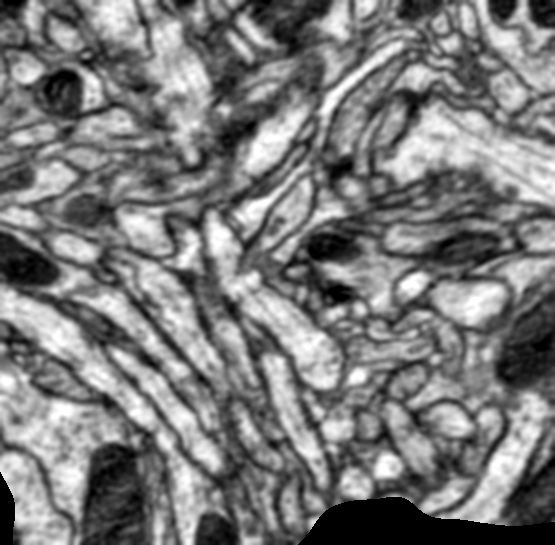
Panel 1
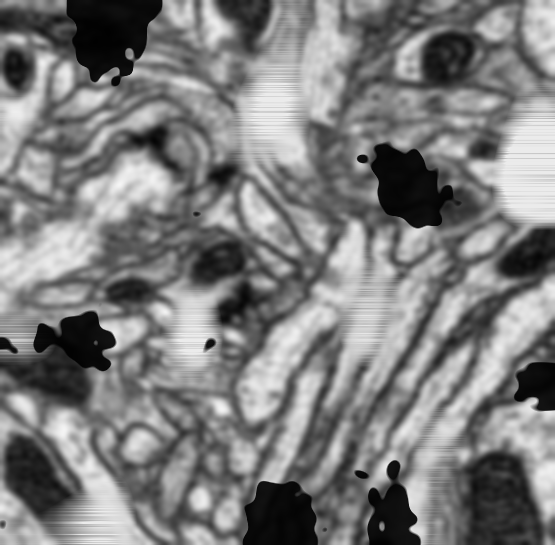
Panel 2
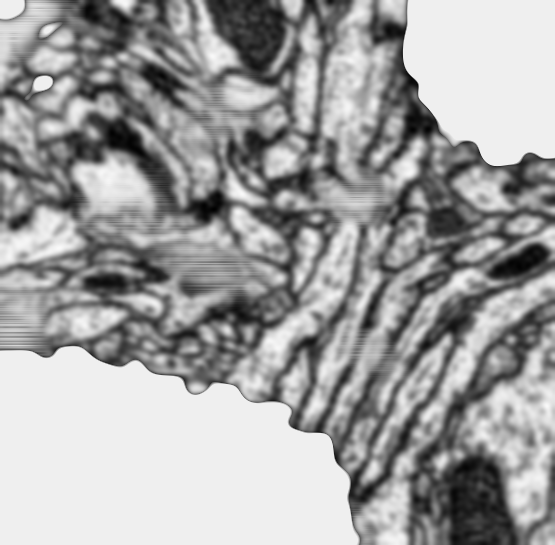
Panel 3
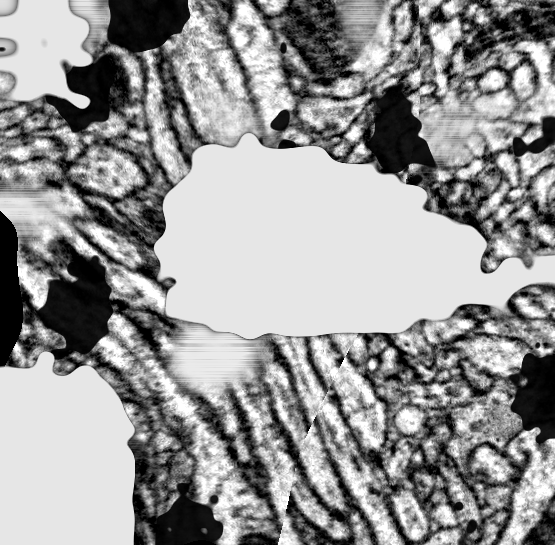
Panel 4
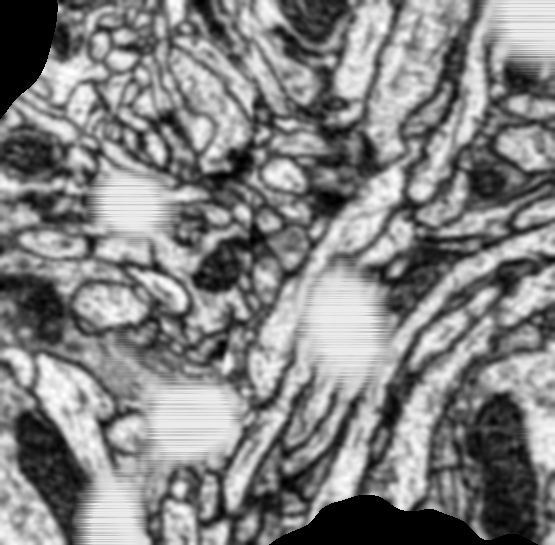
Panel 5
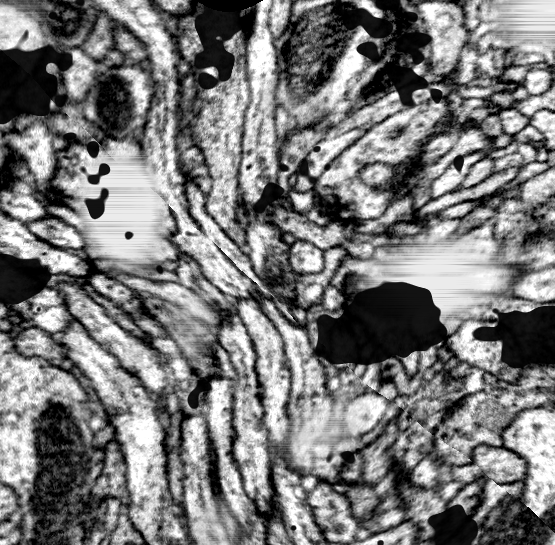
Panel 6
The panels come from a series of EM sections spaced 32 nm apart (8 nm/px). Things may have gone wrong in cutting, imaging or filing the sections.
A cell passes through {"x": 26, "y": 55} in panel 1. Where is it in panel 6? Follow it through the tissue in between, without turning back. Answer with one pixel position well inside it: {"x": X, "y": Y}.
{"x": 77, "y": 70}

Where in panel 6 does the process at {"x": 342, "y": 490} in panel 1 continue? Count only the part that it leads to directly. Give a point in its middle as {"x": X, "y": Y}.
{"x": 329, "y": 509}

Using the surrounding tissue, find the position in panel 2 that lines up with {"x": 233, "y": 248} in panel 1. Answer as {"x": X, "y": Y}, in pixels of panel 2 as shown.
{"x": 339, "y": 260}

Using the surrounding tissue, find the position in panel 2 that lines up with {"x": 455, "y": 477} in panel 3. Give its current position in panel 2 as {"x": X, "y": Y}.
{"x": 478, "y": 468}

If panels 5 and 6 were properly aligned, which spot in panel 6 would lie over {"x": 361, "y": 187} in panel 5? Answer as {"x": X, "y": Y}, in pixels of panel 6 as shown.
{"x": 247, "y": 257}

